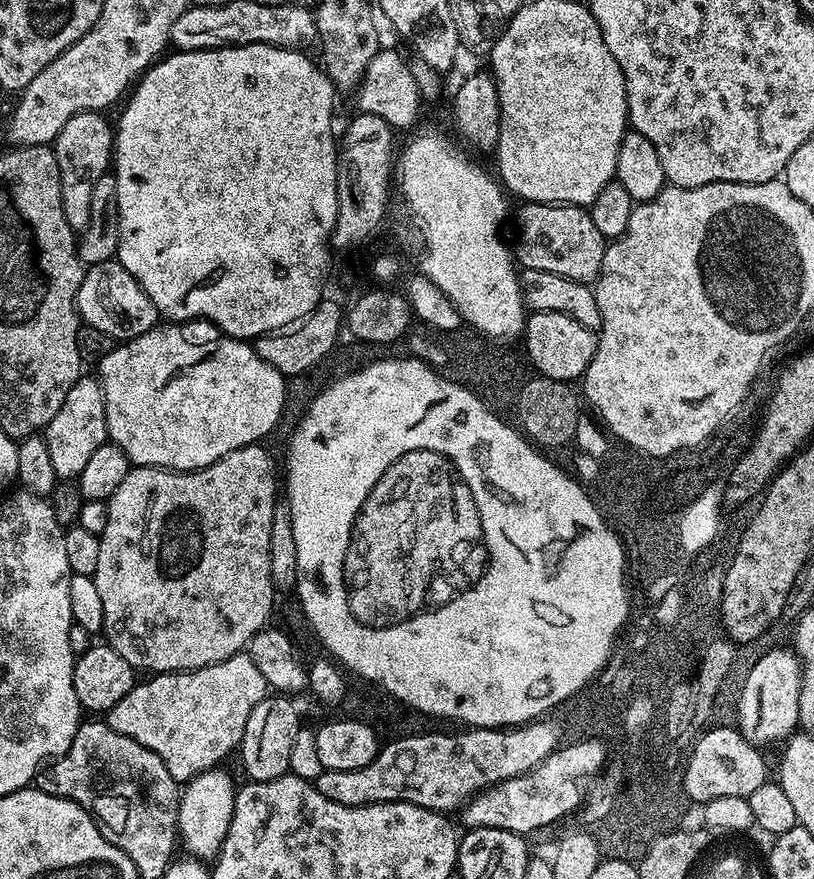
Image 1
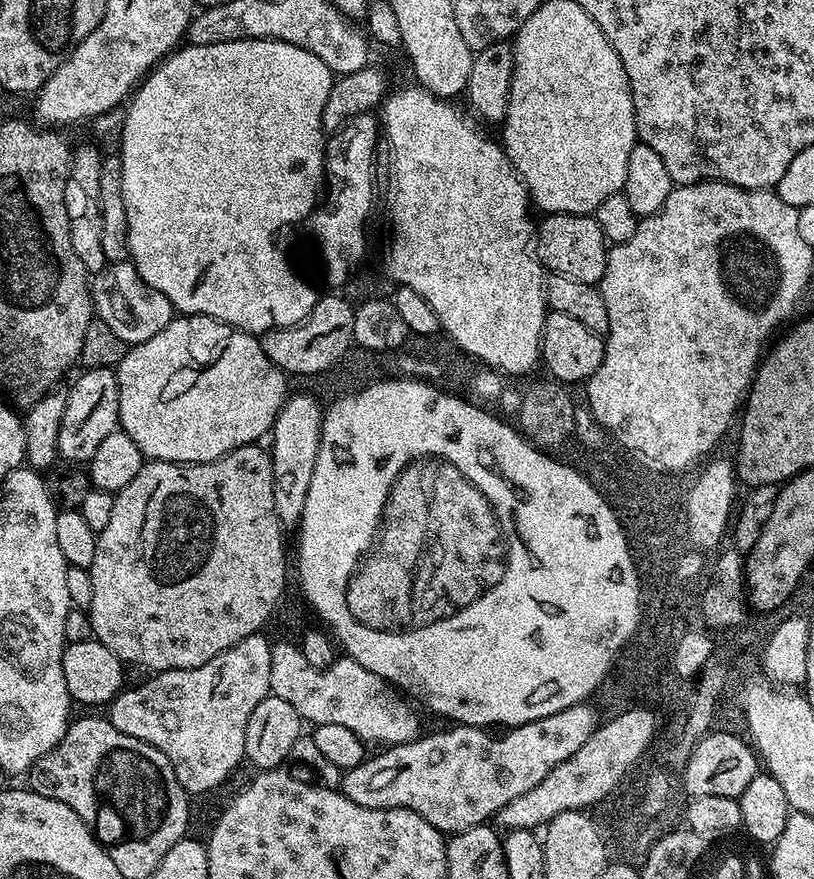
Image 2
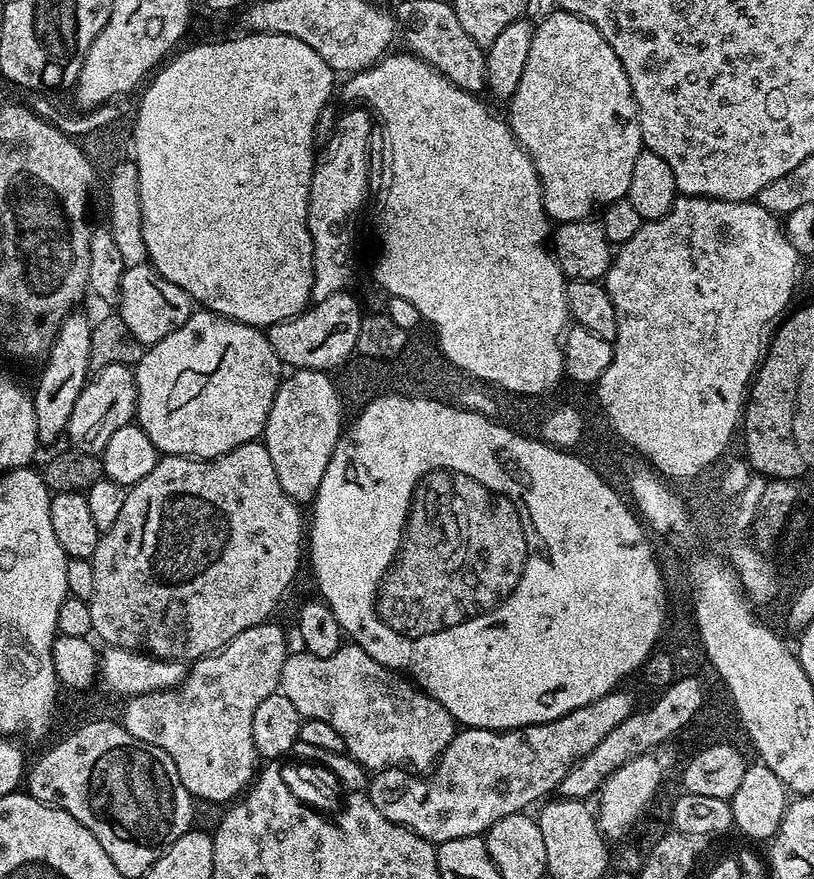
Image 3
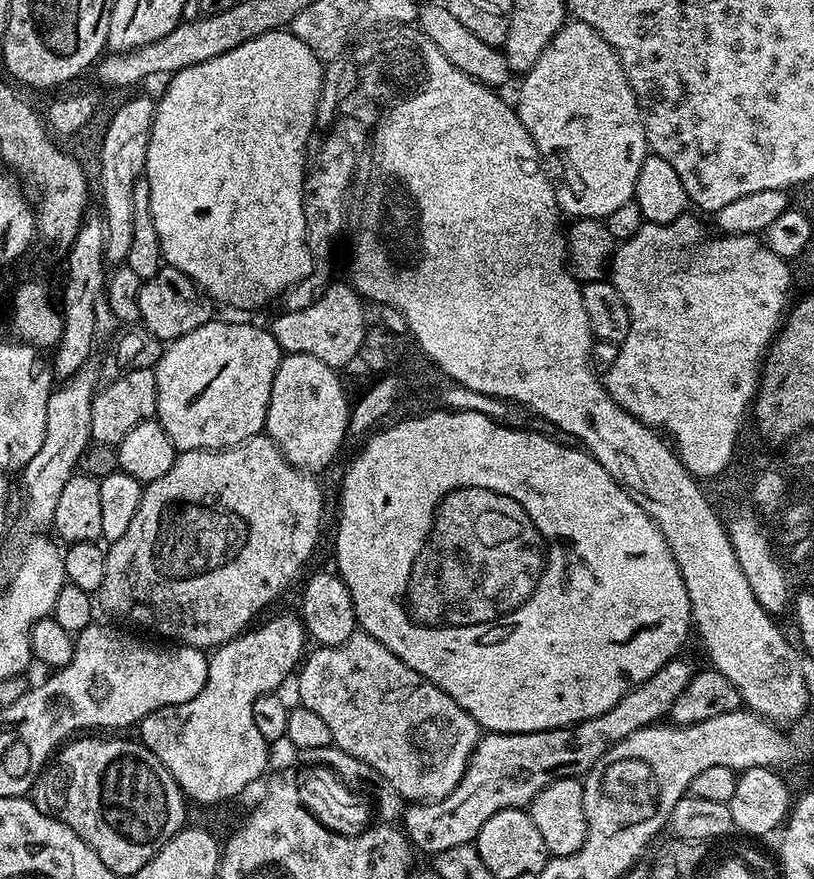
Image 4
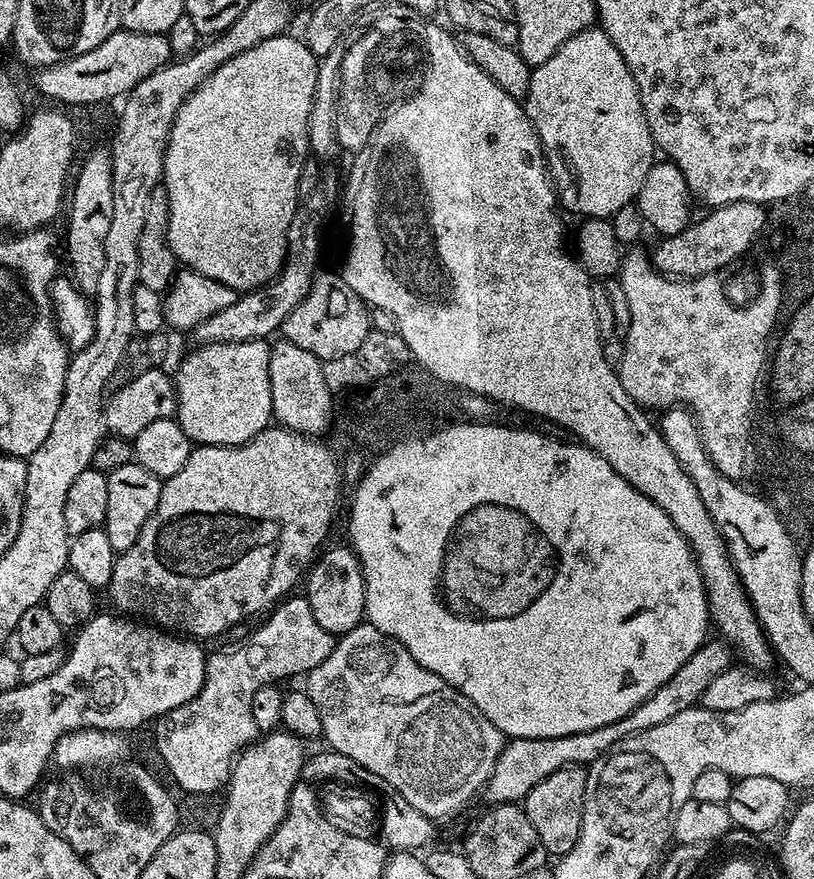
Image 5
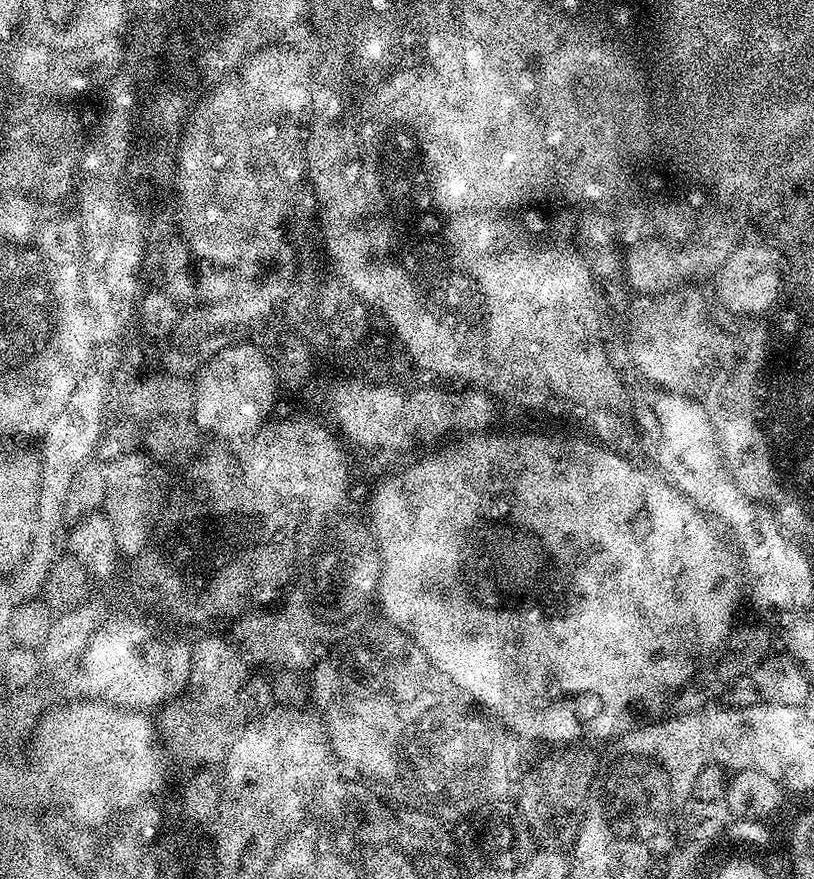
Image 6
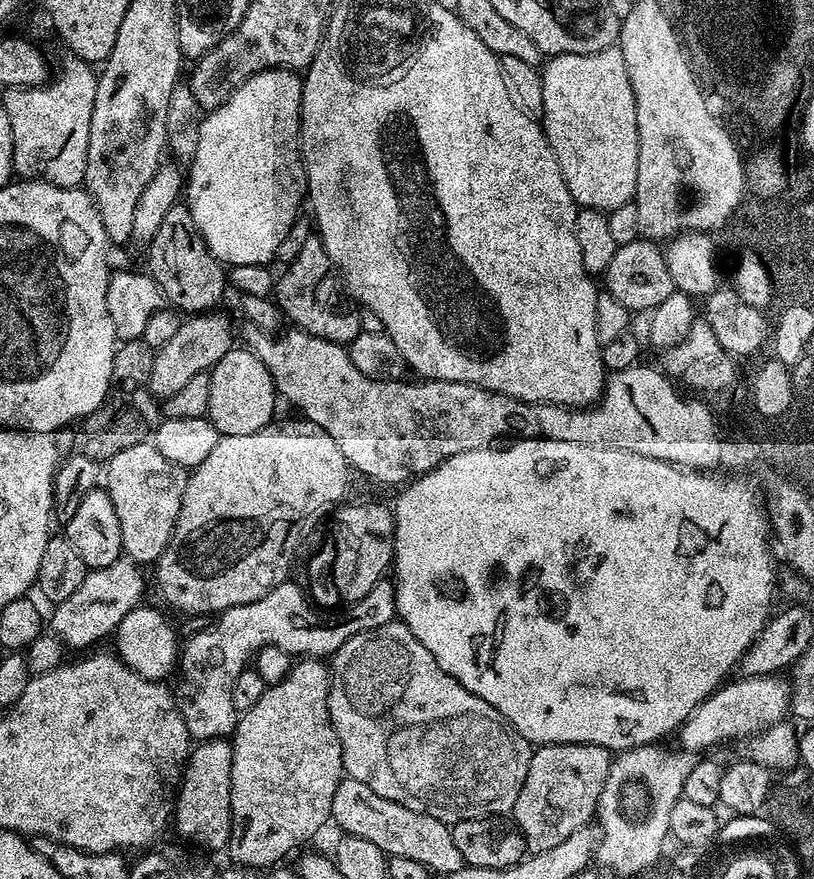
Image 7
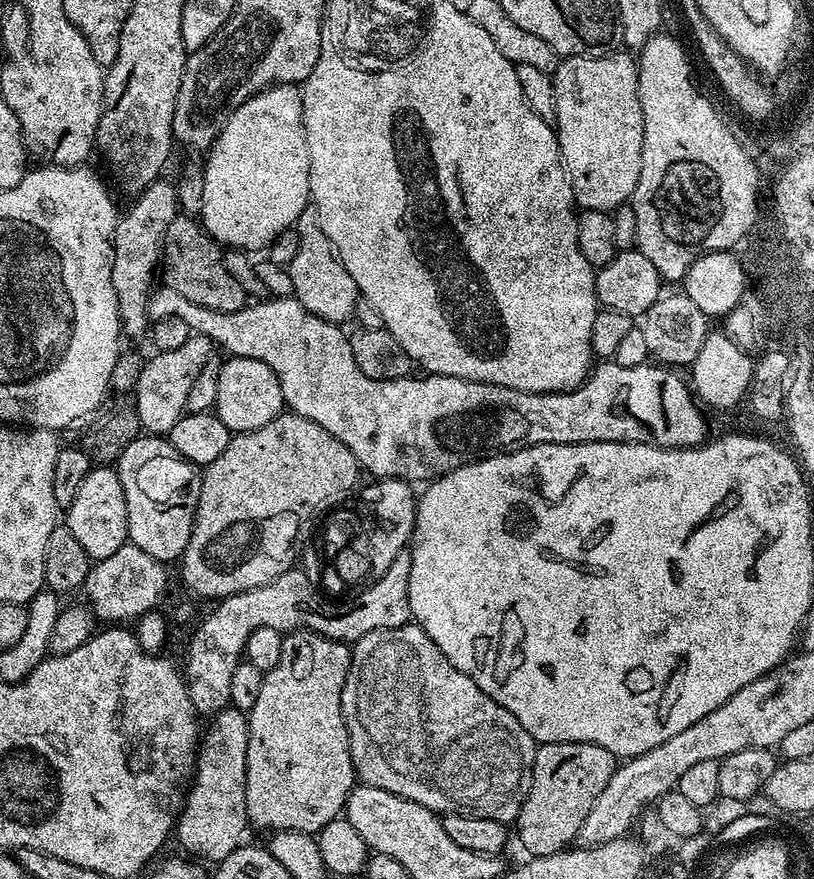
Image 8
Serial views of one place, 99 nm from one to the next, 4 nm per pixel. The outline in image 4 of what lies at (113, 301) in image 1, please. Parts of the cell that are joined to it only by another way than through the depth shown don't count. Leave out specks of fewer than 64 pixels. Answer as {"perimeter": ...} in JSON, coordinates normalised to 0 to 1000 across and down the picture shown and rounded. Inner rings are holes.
{"perimeter":[[[210,303],[198,304],[190,316],[176,320],[172,325],[172,369],[182,381],[192,383],[197,389],[210,389],[224,385],[224,380],[233,380],[233,375],[243,375],[243,371],[262,363],[260,350],[262,342],[251,336],[248,329],[229,312]]]}

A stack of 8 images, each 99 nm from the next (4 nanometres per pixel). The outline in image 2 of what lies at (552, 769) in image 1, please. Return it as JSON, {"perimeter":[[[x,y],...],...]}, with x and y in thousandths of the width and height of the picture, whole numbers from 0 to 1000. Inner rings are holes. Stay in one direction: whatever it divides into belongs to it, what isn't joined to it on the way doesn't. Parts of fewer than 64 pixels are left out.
{"perimeter":[[[794,803],[771,804],[748,819],[752,819],[748,824],[738,823],[733,826],[720,849],[710,853],[710,858],[681,871],[681,876],[676,876],[676,881],[671,881],[671,885],[666,885],[666,890],[656,894],[656,899],[631,908],[627,917],[617,917],[617,922],[607,929],[608,936],[619,944],[630,942],[663,944],[686,926],[722,922],[726,920],[726,915],[744,909],[765,890],[767,882],[781,868],[783,873],[792,863],[801,843],[808,836],[808,816],[799,812]]]}

